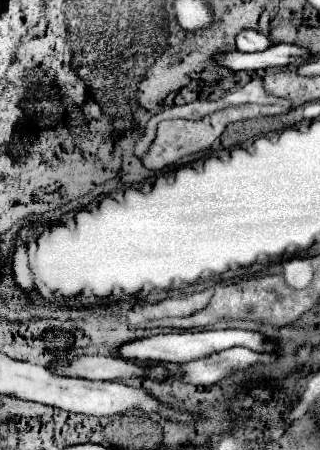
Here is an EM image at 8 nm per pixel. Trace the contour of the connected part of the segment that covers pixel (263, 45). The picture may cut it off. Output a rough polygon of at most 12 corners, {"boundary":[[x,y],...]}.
{"boundary":[[259,31],[237,35],[239,51],[263,51],[271,45]]}

